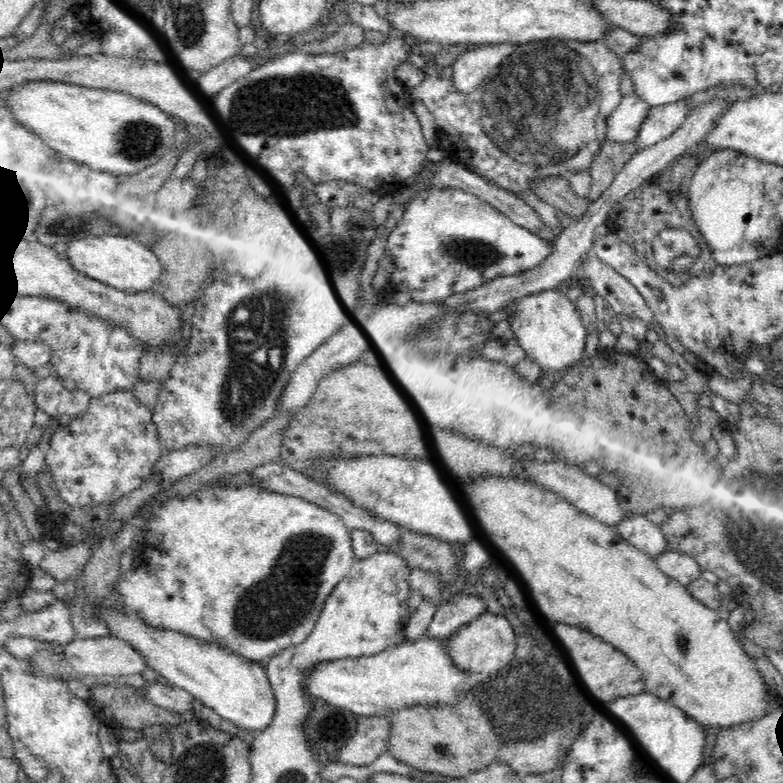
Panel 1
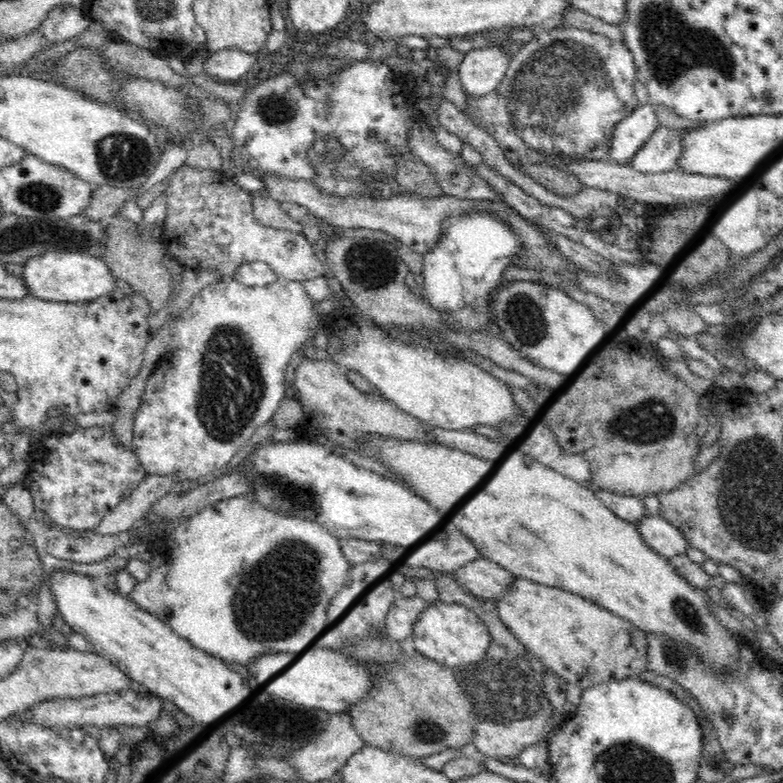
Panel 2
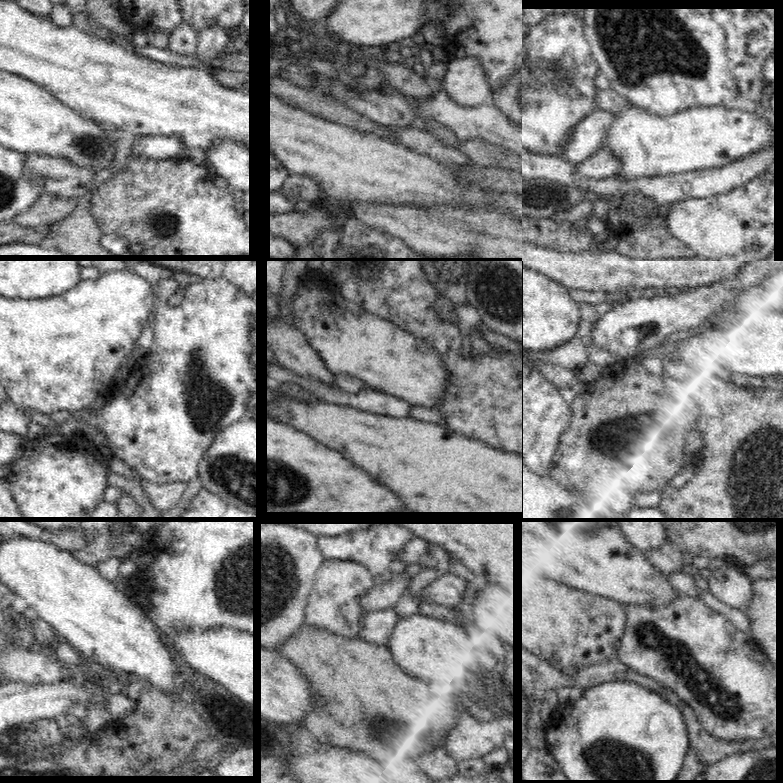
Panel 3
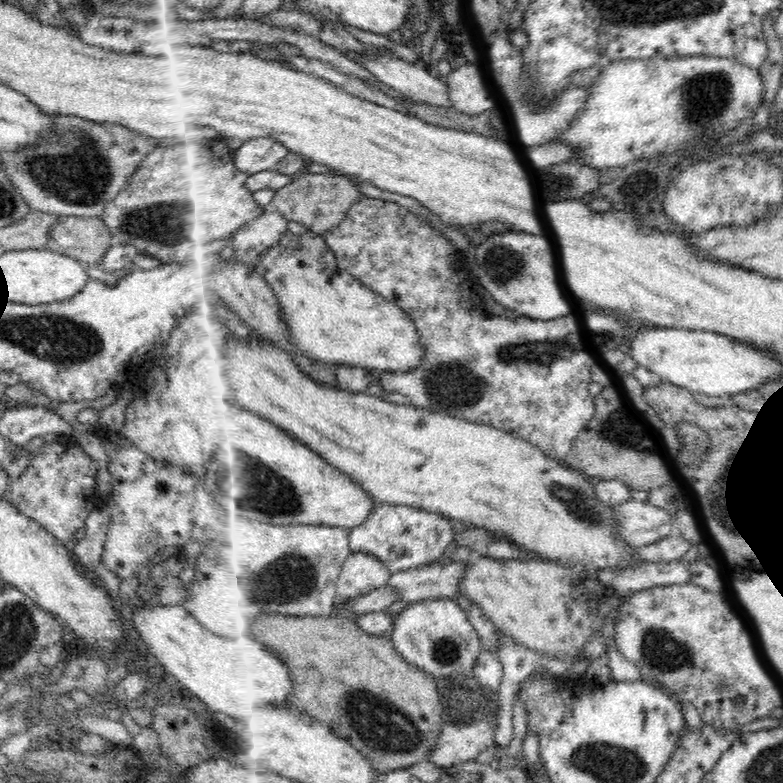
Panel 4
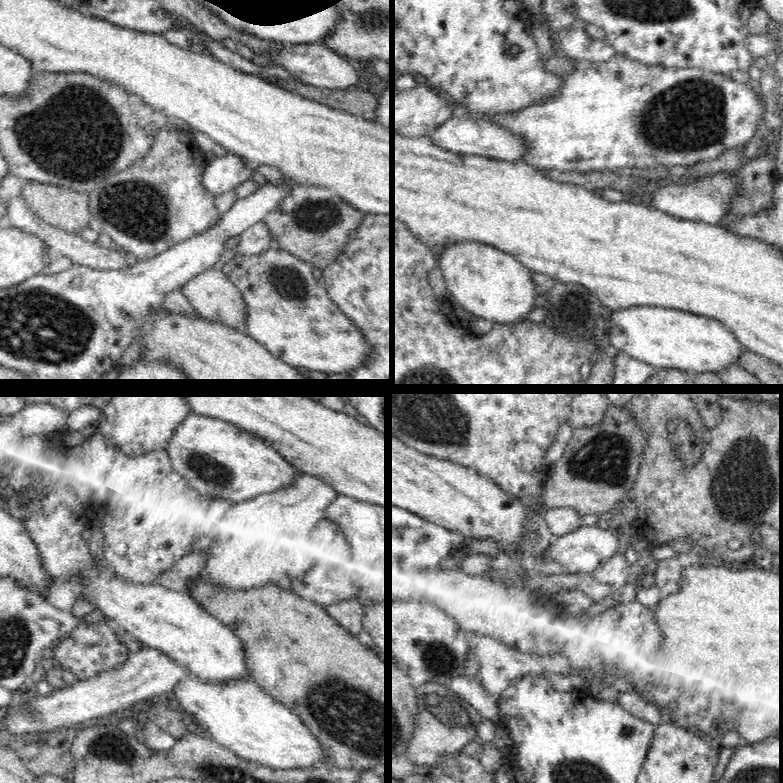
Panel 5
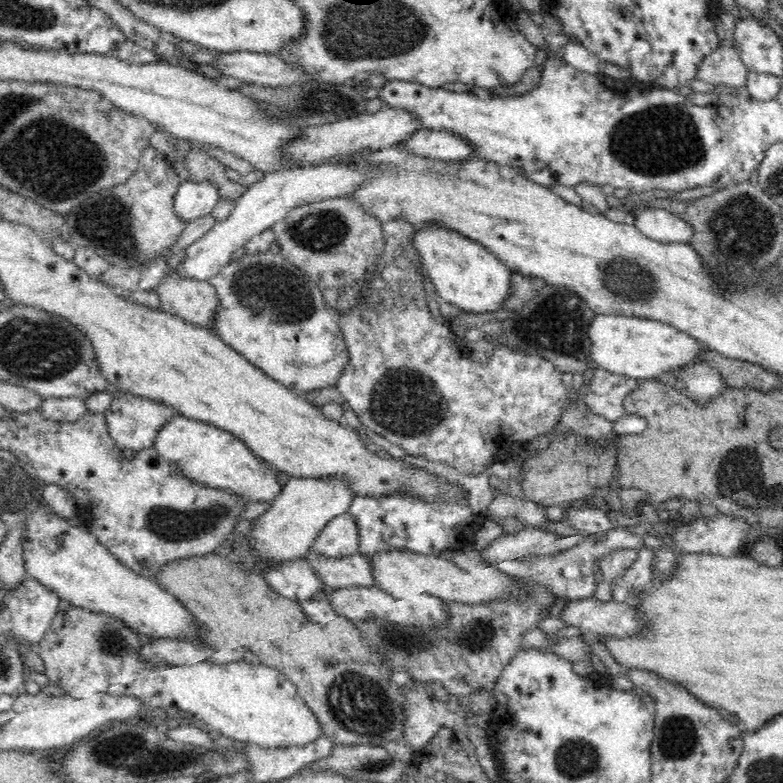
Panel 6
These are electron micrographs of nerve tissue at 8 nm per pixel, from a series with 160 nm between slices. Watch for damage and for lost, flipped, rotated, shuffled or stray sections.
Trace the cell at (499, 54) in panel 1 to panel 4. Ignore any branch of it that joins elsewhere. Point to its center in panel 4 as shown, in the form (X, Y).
(471, 91)

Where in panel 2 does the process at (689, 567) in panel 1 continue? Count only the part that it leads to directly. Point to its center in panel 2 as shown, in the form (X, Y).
(665, 539)

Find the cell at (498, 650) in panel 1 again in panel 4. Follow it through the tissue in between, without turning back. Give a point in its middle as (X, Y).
(434, 634)

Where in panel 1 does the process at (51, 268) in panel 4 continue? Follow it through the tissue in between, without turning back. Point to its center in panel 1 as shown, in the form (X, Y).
(123, 263)

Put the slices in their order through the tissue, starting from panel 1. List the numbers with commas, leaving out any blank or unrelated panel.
1, 2, 3, 4, 5, 6

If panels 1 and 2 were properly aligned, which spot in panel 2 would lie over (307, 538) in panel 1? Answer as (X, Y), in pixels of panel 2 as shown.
(294, 544)

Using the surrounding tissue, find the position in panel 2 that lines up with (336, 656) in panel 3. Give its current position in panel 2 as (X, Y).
(342, 640)

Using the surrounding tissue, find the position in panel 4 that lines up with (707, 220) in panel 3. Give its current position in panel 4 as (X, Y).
(717, 189)

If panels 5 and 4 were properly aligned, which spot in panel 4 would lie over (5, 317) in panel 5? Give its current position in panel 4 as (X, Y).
(25, 332)

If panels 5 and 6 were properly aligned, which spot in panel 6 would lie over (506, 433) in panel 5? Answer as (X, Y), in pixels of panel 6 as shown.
(495, 424)

